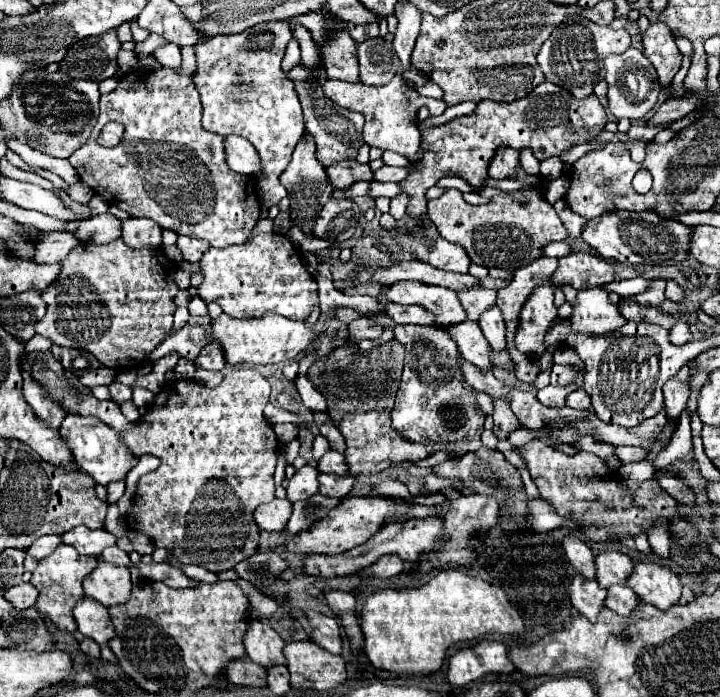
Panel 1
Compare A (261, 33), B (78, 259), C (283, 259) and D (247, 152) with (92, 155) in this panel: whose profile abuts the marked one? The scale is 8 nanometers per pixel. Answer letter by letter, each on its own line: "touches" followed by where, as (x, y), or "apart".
A: touches (199, 98)
B: apart
C: touches (229, 245)
D: touches (229, 167)

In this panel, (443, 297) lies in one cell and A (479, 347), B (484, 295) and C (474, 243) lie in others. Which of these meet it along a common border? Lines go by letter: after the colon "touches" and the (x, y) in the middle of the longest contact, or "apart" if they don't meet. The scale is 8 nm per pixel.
A: touches (457, 323)
B: touches (461, 304)
C: apart

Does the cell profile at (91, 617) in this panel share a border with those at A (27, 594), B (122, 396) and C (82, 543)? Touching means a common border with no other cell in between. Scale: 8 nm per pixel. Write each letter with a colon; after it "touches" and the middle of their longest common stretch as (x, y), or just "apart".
A: apart
B: apart
C: apart

